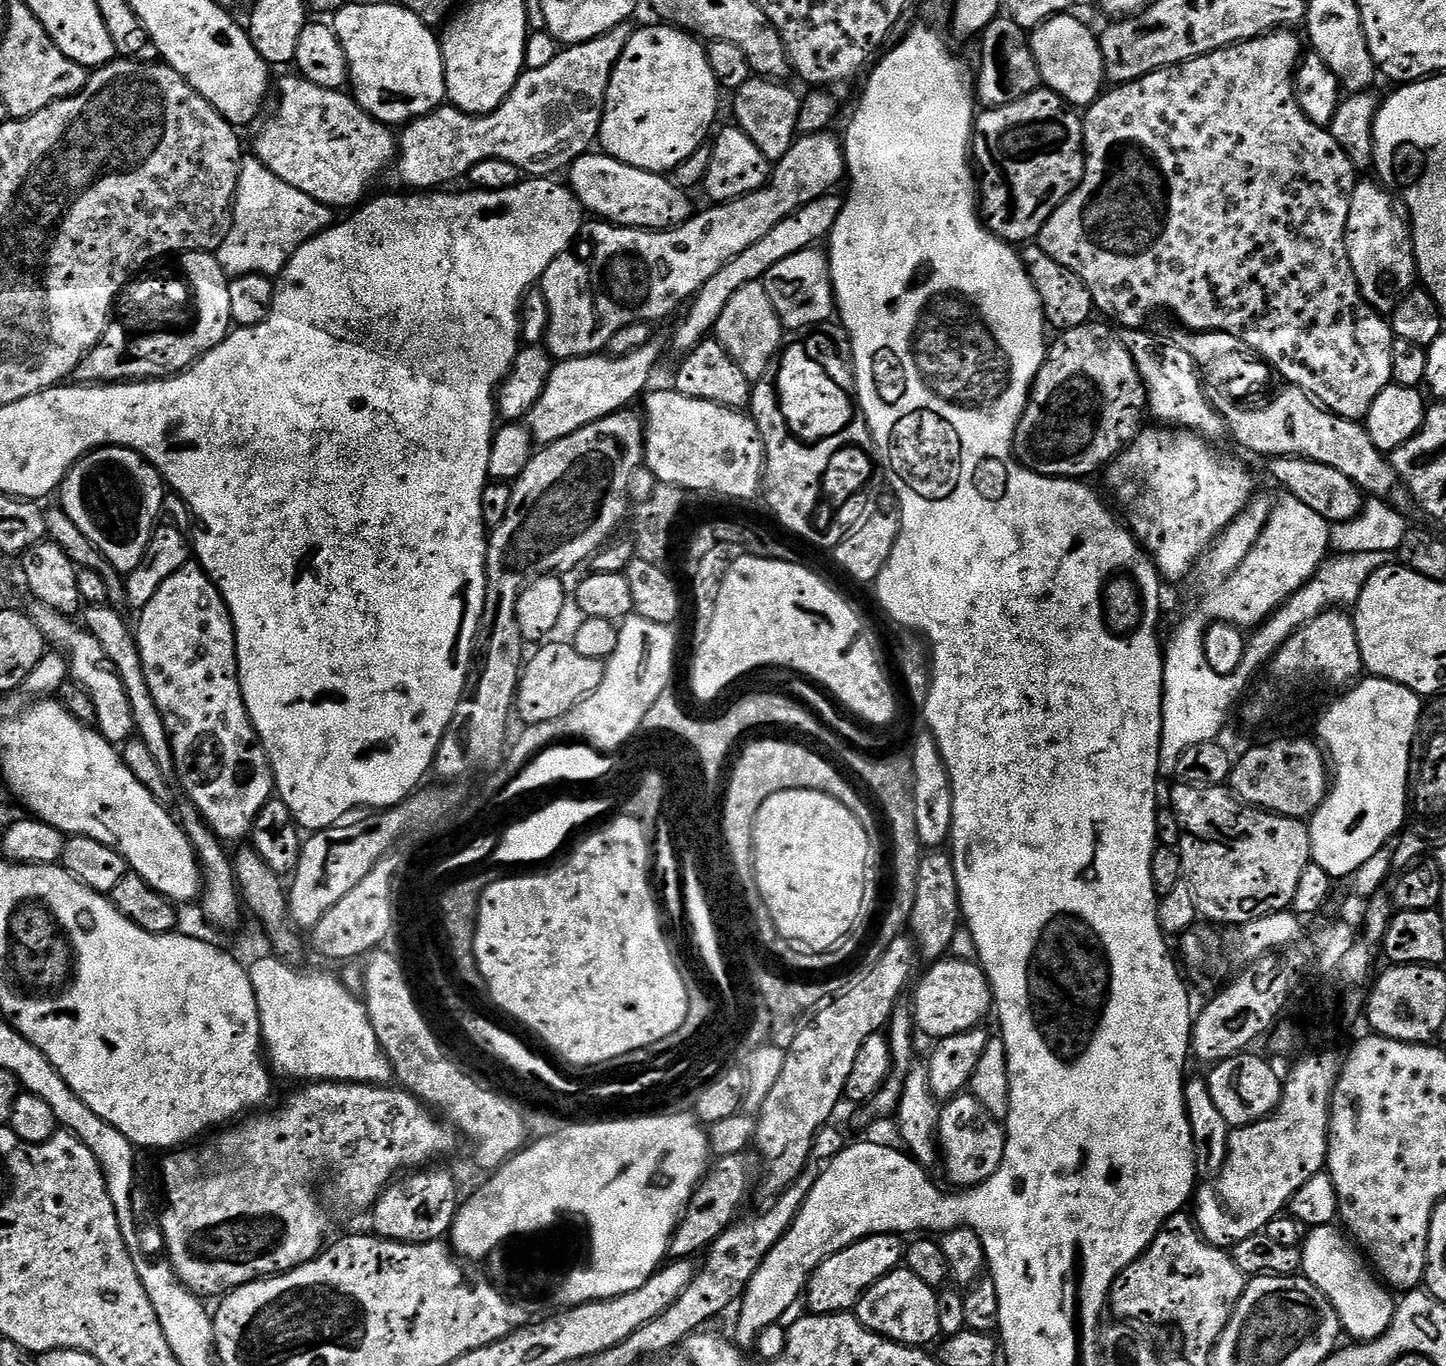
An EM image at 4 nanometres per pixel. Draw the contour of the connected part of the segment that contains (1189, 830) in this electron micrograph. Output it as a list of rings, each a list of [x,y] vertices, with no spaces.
[[[1179,782],[1173,785],[1170,807],[1180,823],[1178,851],[1184,871],[1182,880],[1190,886],[1197,913],[1216,926],[1239,926],[1272,912],[1291,909],[1294,893],[1298,891],[1298,878],[1302,878],[1302,870],[1306,870],[1306,866],[1312,863],[1307,823],[1289,816],[1279,816],[1277,812],[1254,808],[1224,786],[1199,788]]]

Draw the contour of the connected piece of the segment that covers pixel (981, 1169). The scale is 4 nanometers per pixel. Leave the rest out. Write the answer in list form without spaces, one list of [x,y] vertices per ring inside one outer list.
[[[970,1094],[953,1096],[951,1100],[941,1107],[936,1135],[942,1164],[944,1160],[944,1172],[948,1175],[949,1182],[952,1183],[949,1185],[955,1186],[957,1189],[967,1190],[986,1182],[986,1178],[990,1178],[990,1174],[994,1174],[994,1170],[998,1170],[998,1166],[1002,1166],[1004,1138],[1006,1135],[1005,1125],[996,1120],[994,1114],[990,1114],[990,1110],[986,1110],[986,1106],[982,1106],[982,1102],[978,1102],[978,1098],[974,1098]]]

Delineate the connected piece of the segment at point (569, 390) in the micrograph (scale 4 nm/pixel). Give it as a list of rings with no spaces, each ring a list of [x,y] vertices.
[[[653,342],[634,350],[625,356],[597,354],[595,356],[579,356],[573,360],[559,361],[553,367],[550,378],[546,382],[546,390],[542,390],[542,398],[534,406],[534,410],[526,417],[526,428],[531,433],[531,439],[537,445],[547,446],[598,422],[615,412],[627,409],[632,399],[645,395],[648,383],[652,380],[652,371],[660,360],[659,343]]]

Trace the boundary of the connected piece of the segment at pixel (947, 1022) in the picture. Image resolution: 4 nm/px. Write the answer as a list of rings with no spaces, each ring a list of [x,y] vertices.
[[[941,958],[929,968],[932,969],[920,981],[915,981],[916,993],[910,1001],[912,1018],[916,1021],[917,1029],[923,1035],[925,1032],[932,1036],[933,1041],[938,1041],[981,1027],[985,1023],[983,1020],[993,1011],[994,1001],[988,976],[979,963]]]

